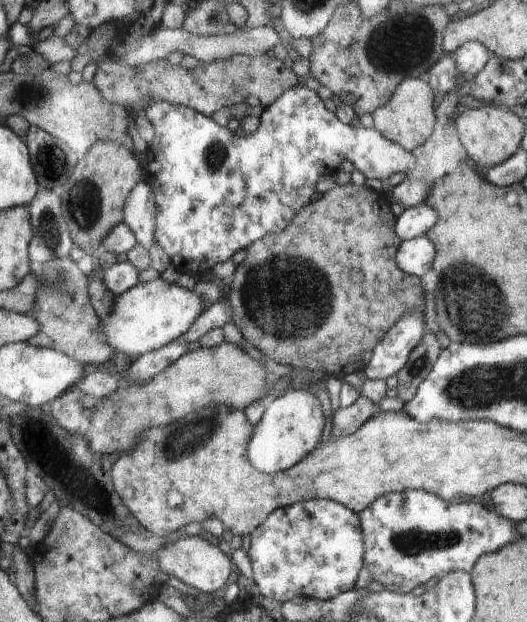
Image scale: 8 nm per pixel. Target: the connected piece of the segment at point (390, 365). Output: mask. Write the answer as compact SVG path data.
M419 310L408 314L386 332L364 369L368 379L386 381L406 365L408 356L427 331L422 315Z

